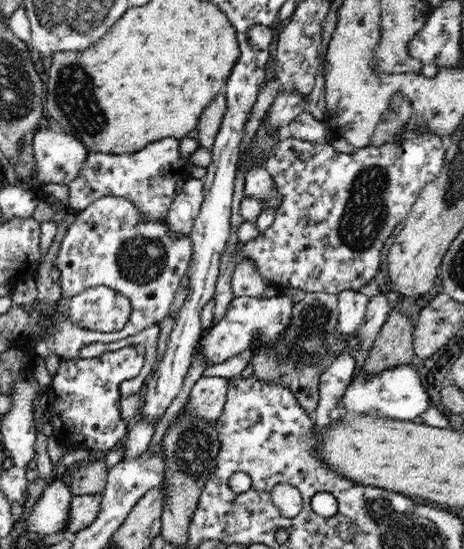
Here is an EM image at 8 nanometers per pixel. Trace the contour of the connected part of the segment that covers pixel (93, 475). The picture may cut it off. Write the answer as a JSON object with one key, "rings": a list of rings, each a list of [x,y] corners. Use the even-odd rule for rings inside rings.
{"rings":[[[104,459],[85,466],[77,466],[71,473],[64,474],[73,495],[95,496],[99,493],[103,496],[108,479]]]}

